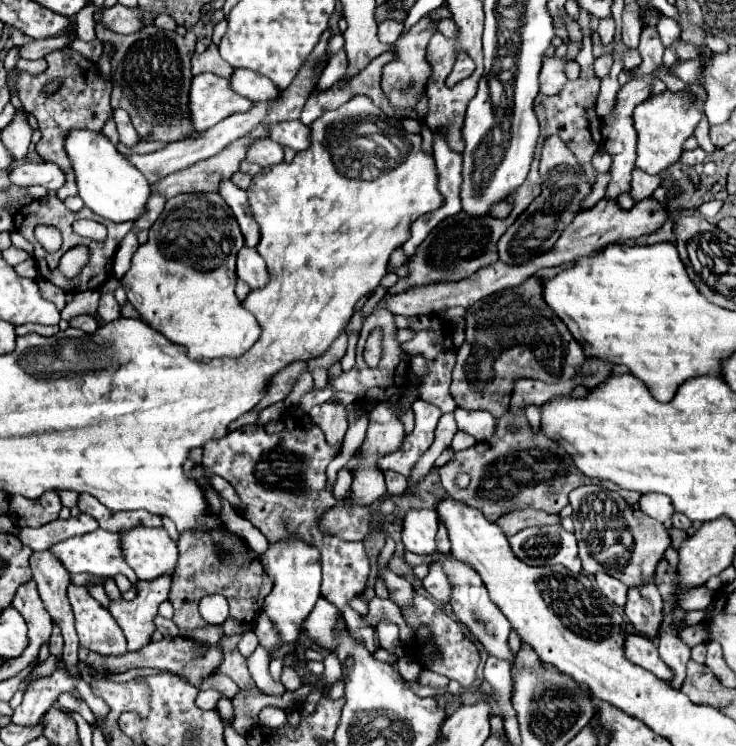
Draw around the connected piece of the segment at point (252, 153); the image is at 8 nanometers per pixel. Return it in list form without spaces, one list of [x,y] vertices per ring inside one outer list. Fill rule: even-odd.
[[[256,139],[254,143],[250,143],[250,149],[246,149],[246,161],[250,163],[258,163],[260,167],[268,167],[274,163],[280,163],[284,159],[284,151],[282,145],[278,145],[272,139]]]

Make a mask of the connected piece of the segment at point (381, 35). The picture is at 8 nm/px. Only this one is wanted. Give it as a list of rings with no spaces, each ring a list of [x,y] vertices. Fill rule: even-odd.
[[[388,19],[388,21],[380,21],[377,36],[382,43],[392,45],[392,43],[398,39],[400,31],[402,31],[402,23],[398,23],[398,21],[394,21],[394,19]]]

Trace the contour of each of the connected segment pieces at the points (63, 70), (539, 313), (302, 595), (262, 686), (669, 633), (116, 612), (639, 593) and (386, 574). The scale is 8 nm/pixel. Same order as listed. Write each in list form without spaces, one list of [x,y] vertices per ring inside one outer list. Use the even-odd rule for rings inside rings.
[[[66,47],[62,51],[48,53],[46,63],[48,63],[48,67],[40,75],[30,75],[20,69],[12,69],[8,73],[8,87],[16,89],[16,95],[28,113],[32,113],[36,117],[44,117],[44,125],[38,125],[42,139],[40,139],[40,143],[36,143],[36,153],[44,161],[56,163],[64,171],[66,183],[56,191],[56,195],[58,195],[58,199],[66,199],[70,195],[76,195],[78,191],[76,191],[76,183],[74,183],[68,155],[64,151],[64,137],[70,129],[102,131],[106,119],[112,115],[112,107],[110,107],[112,83],[100,77],[96,63],[74,53],[70,47]],[[54,79],[60,79],[60,89],[56,93],[46,93],[46,89],[44,89],[46,83],[54,81]]]
[[[530,277],[526,283],[500,291],[498,295],[490,295],[474,303],[474,307],[466,313],[466,341],[456,353],[456,367],[452,373],[450,393],[458,407],[476,411],[490,411],[496,419],[508,411],[512,381],[520,377],[540,379],[546,383],[558,383],[562,379],[570,379],[578,373],[580,365],[586,361],[584,347],[570,335],[568,327],[550,311],[550,307],[542,299],[542,287],[538,277]]]
[[[290,539],[286,543],[270,545],[270,549],[260,557],[260,561],[274,583],[272,591],[264,599],[264,613],[272,621],[280,641],[286,645],[294,645],[298,641],[306,615],[320,599],[320,555],[312,545],[306,545],[300,539]]]
[[[258,645],[256,651],[248,657],[248,671],[262,693],[282,697],[282,693],[286,693],[286,689],[280,681],[272,679],[270,671],[268,671],[268,663],[270,663],[270,653],[262,645]]]
[[[672,625],[670,629],[666,629],[660,639],[658,639],[658,653],[664,659],[664,663],[670,667],[672,671],[672,679],[668,681],[668,685],[672,685],[674,689],[680,689],[684,679],[686,679],[686,663],[690,659],[690,649],[678,639],[676,635],[676,627]]]
[[[160,575],[151,581],[139,580],[136,599],[110,601],[108,611],[118,621],[128,639],[128,651],[138,651],[150,641],[150,635],[156,629],[152,619],[156,617],[158,605],[168,599],[170,583],[172,575]]]
[[[650,581],[644,583],[644,587],[630,587],[624,613],[640,633],[654,637],[664,617],[662,599],[656,589],[656,583]]]
[[[388,539],[386,549],[384,549],[384,551],[380,553],[380,557],[378,557],[378,577],[386,583],[386,587],[388,587],[388,591],[390,591],[390,599],[392,599],[398,607],[406,607],[406,605],[410,603],[410,599],[412,599],[414,589],[412,589],[412,585],[410,585],[404,577],[398,577],[396,573],[390,571],[388,559],[392,557],[392,553],[394,553],[394,541]]]

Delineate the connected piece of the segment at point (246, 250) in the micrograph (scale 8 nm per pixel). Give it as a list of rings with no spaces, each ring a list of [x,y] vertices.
[[[242,247],[242,251],[238,251],[238,259],[236,259],[236,275],[246,281],[252,289],[254,287],[262,287],[268,279],[268,271],[266,271],[266,263],[262,261],[262,257],[256,253],[256,249],[250,247]]]

